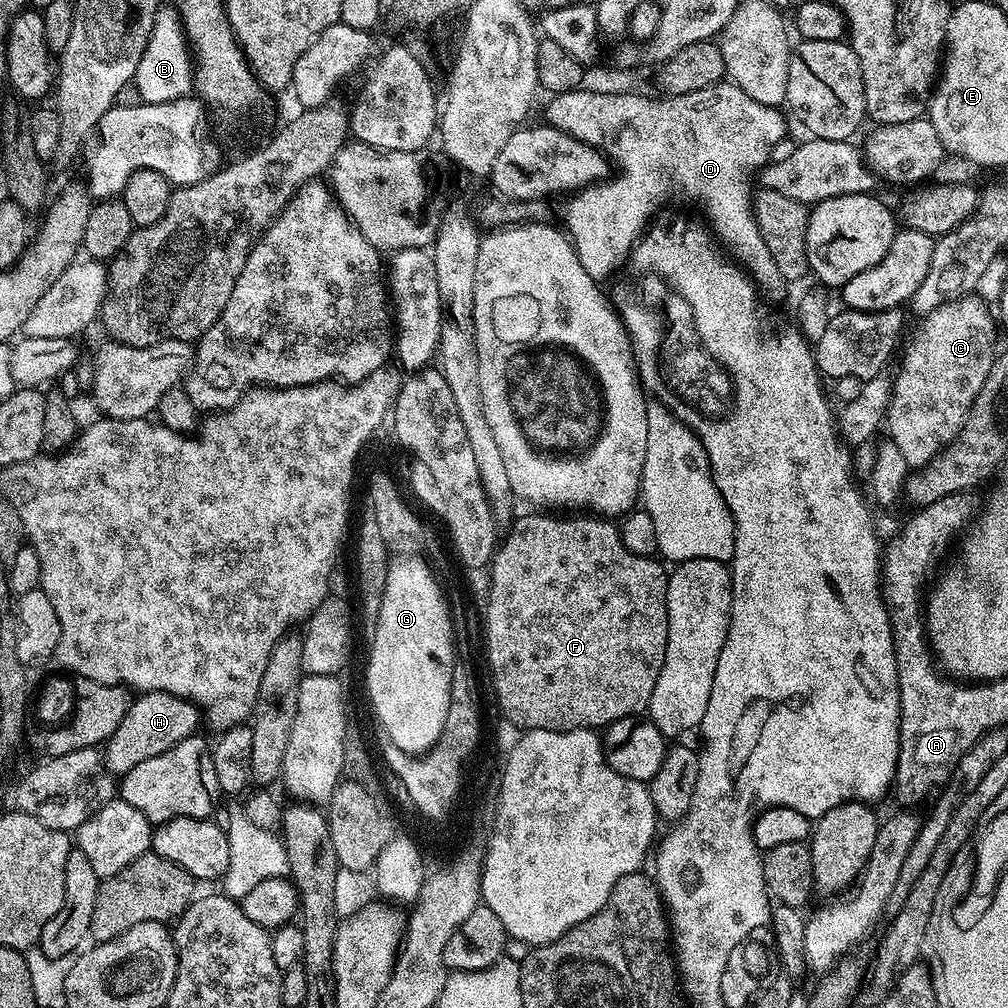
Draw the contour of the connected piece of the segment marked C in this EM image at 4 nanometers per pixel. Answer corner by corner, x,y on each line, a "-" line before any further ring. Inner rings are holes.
971,295
963,296
960,300
949,302
925,315
919,321
920,329
913,334
912,341
904,352
900,373
895,374
892,381
892,400
886,419
887,435
898,446
898,450
902,450
902,458
906,458
913,469
919,470
931,463
956,439
972,409
974,398
978,398
978,390
982,390
992,369
992,362
998,355
996,324
992,321
987,306
974,299

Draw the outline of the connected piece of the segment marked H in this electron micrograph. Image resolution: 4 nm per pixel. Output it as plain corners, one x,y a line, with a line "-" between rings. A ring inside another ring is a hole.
141,692
133,699
130,710
126,710
118,730
103,745
104,765
113,776
123,777
138,762
146,762
146,758
154,758
154,754
162,754
186,737
197,735
200,720
202,724
201,709
190,700
165,692

